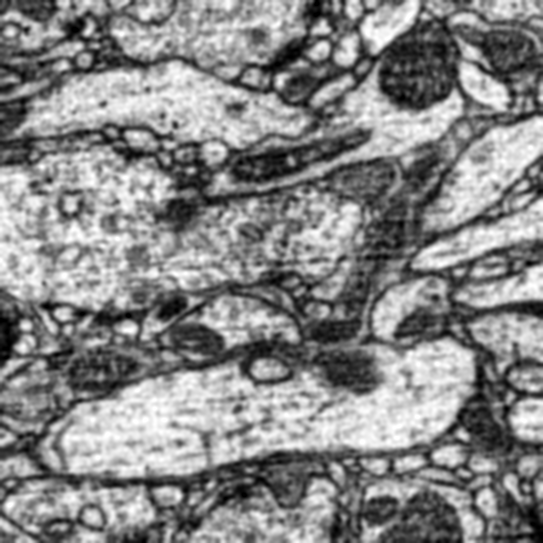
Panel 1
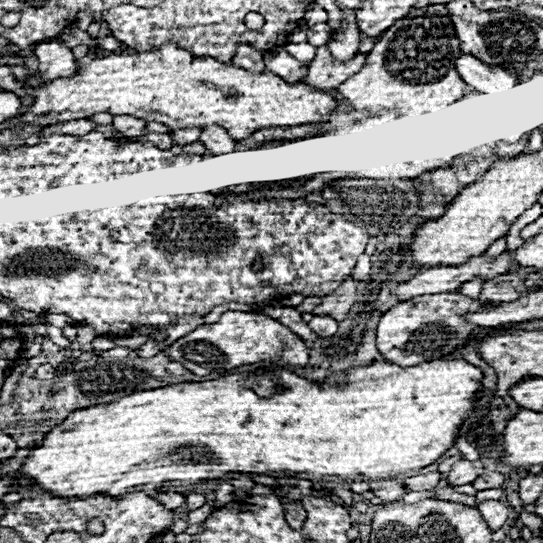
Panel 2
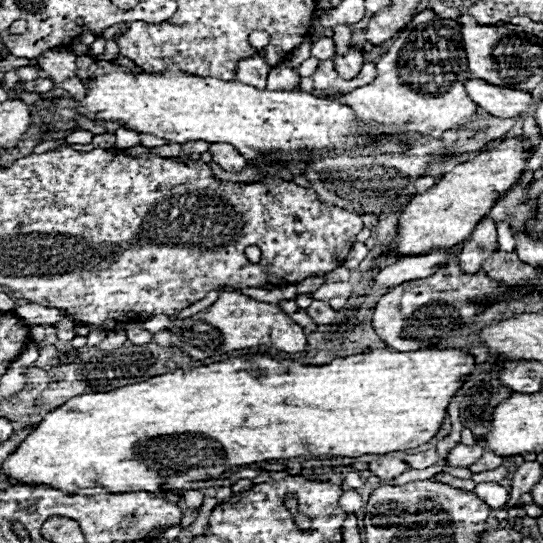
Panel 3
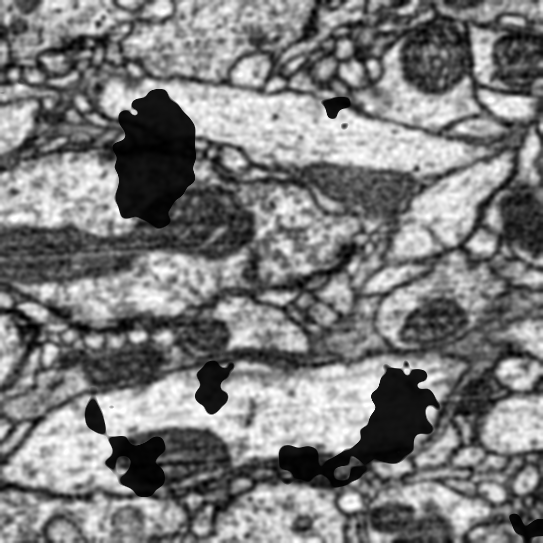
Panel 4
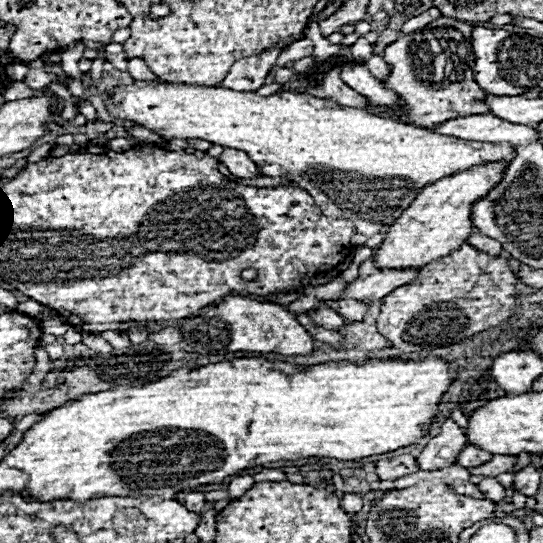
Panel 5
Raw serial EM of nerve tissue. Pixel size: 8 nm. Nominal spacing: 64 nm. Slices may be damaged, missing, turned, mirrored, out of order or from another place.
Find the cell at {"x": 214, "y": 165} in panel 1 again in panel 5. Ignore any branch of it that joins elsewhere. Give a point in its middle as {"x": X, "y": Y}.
{"x": 236, "y": 161}

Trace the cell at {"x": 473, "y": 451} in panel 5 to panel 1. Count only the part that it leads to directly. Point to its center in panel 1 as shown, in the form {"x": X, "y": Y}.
{"x": 452, "y": 455}

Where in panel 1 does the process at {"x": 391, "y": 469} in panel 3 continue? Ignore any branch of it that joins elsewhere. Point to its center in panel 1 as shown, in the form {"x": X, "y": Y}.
{"x": 378, "y": 467}

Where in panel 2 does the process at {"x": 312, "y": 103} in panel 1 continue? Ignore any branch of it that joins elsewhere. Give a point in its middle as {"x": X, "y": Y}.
{"x": 326, "y": 74}

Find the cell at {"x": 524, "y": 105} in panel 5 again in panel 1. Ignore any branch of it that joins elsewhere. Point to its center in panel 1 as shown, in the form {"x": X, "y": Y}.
{"x": 480, "y": 87}

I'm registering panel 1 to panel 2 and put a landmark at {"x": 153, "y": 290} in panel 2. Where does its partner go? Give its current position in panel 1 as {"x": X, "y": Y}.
{"x": 149, "y": 276}

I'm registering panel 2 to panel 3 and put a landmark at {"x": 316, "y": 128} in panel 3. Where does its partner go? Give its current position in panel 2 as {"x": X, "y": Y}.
{"x": 312, "y": 113}

